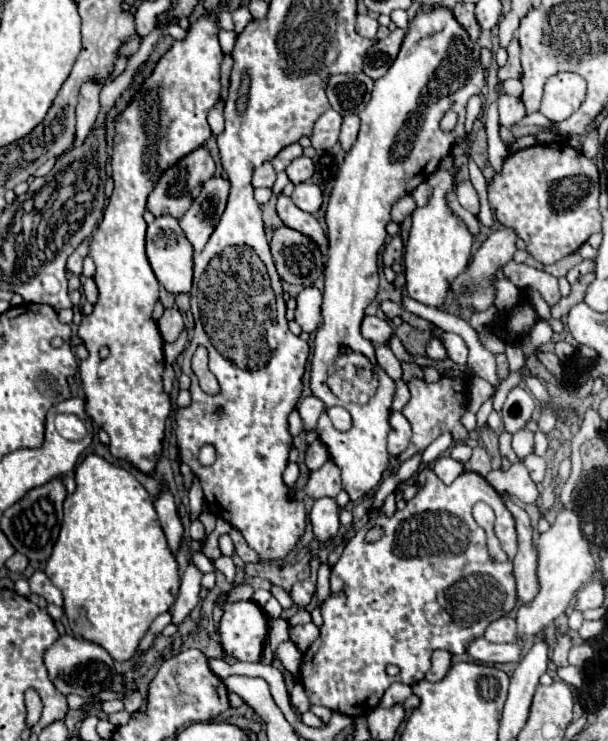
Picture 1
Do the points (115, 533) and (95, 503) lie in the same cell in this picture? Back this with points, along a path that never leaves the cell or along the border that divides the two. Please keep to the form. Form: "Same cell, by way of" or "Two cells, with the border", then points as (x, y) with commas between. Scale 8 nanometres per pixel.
Same cell, by way of (117, 531)

